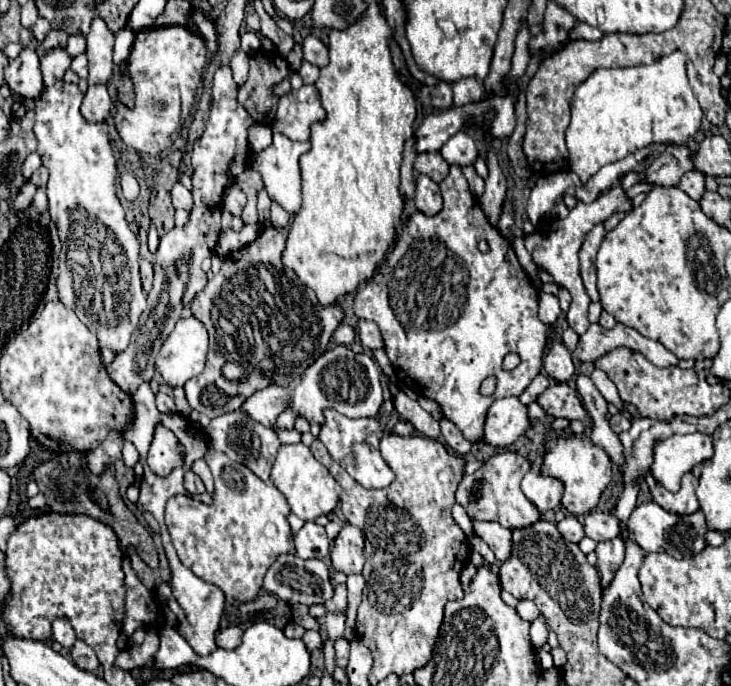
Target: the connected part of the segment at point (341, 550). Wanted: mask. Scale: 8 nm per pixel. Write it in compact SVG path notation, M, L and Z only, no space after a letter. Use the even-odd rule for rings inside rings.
M345 524L331 548L331 562L337 572L359 574L363 570L363 532L357 526Z

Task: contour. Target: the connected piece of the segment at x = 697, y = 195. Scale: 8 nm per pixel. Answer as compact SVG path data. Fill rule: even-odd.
M691 170L691 172L687 172L687 174L681 178L679 188L681 188L683 192L687 192L693 200L701 200L701 196L703 196L703 192L705 192L705 176L703 176L701 172L697 172L697 170Z

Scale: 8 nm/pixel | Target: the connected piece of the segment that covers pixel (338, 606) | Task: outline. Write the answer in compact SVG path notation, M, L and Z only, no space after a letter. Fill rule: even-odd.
M345 584L335 586L335 594L329 600L329 604L325 604L325 608L327 608L327 612L337 612L337 614L347 610L347 588L345 588Z

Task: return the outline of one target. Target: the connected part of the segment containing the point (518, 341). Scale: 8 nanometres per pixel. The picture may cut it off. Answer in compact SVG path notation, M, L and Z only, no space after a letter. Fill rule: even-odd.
M451 166L451 172L449 176L439 184L441 186L441 196L443 196L443 210L439 214L435 214L433 218L425 218L423 212L413 212L407 220L407 224L403 226L403 234L399 238L399 242L395 242L393 250L387 254L385 262L377 268L375 276L365 282L363 286L359 286L359 290L355 292L355 300L353 300L353 310L357 314L357 318L365 318L365 320L373 320L381 334L383 334L383 340L385 340L385 352L397 372L397 376L409 386L413 388L413 392L417 392L419 396L427 396L431 400L435 400L441 410L443 410L443 416L447 416L449 420L453 420L457 424L457 428L463 432L463 436L469 440L469 442L479 442L483 438L483 424L485 424L485 416L487 416L487 410L489 406L493 404L493 400L497 398L505 398L505 396L521 396L521 392L531 384L531 380L539 374L541 366L543 366L543 352L545 352L545 346L547 346L547 326L539 320L537 316L537 308L539 308L539 292L533 288L529 276L525 274L525 270L521 268L517 256L515 256L515 250L511 246L509 240L505 240L505 236L501 236L501 232L497 232L497 228L485 218L485 214L481 212L481 206L477 202L477 198L471 194L469 190L469 184L461 172L461 166ZM479 240L487 240L489 244L489 252L483 254L479 252L477 244ZM509 352L515 352L519 354L521 362L517 368L505 372L501 368L501 362L503 362L503 356L509 354ZM487 376L495 376L497 378L497 388L495 388L495 394L491 396L481 396L479 394L479 386L481 382L487 378Z

